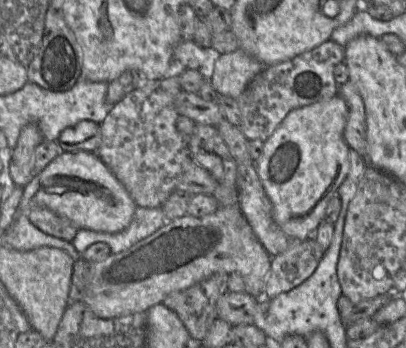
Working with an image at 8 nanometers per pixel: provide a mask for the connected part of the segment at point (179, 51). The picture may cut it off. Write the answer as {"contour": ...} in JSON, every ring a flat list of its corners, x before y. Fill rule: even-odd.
{"contour":[[181,40,173,50,175,64,200,72,206,80,210,80,213,73,214,62,220,54,212,48,203,48,194,41]]}

